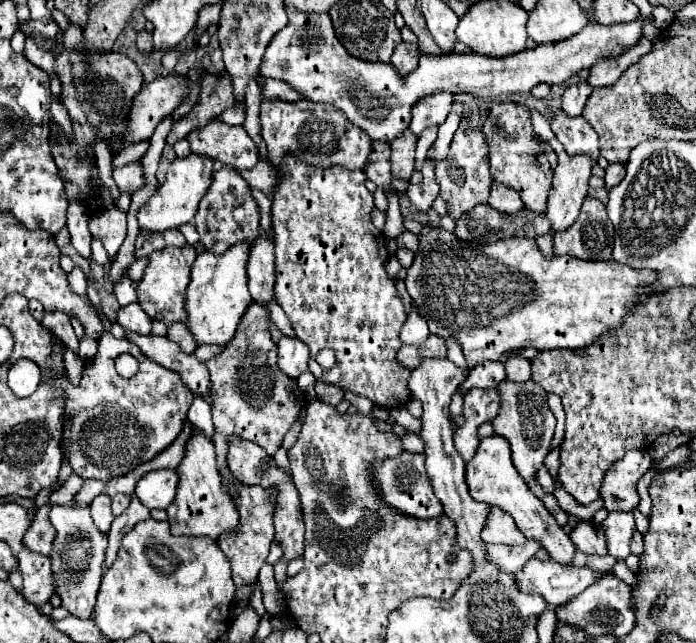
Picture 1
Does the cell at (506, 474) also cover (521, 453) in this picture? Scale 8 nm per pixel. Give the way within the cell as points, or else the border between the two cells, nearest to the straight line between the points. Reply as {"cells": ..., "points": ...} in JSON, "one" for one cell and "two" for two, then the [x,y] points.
{"cells":"two","points":[[495,434],[508,440],[511,447],[511,458],[516,471],[522,476],[530,491],[540,501],[543,501],[548,510]]}

